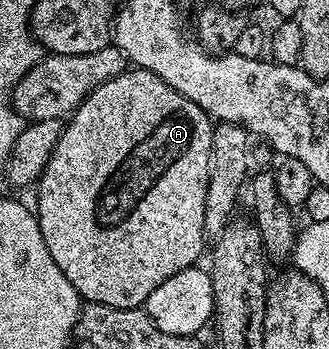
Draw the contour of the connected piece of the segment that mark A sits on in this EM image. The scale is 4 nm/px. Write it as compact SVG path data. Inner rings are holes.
M136 67L126 68L115 79L95 87L64 122L61 138L35 185L35 212L51 259L86 302L142 308L147 295L163 279L200 262L197 260L207 244L203 211L207 207L213 126L209 114L191 99L179 95L159 75Z

